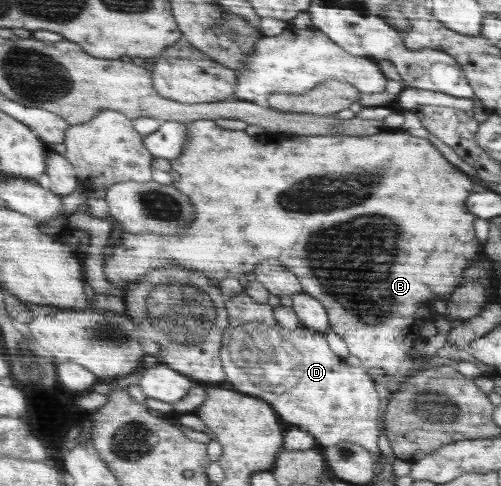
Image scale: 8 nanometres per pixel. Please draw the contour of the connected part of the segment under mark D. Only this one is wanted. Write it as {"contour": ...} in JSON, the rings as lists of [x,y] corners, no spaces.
{"contour":[[[244,290],[226,299],[229,322],[222,334],[221,362],[226,381],[233,390],[266,400],[281,415],[289,426],[297,425],[310,432],[323,447],[339,445],[347,440],[370,452],[375,464],[381,454],[377,450],[377,410],[379,394],[373,380],[359,368],[349,368],[343,358],[335,356],[322,332],[313,332],[306,326],[289,330],[278,325],[274,309],[270,304],[259,303]]]}

